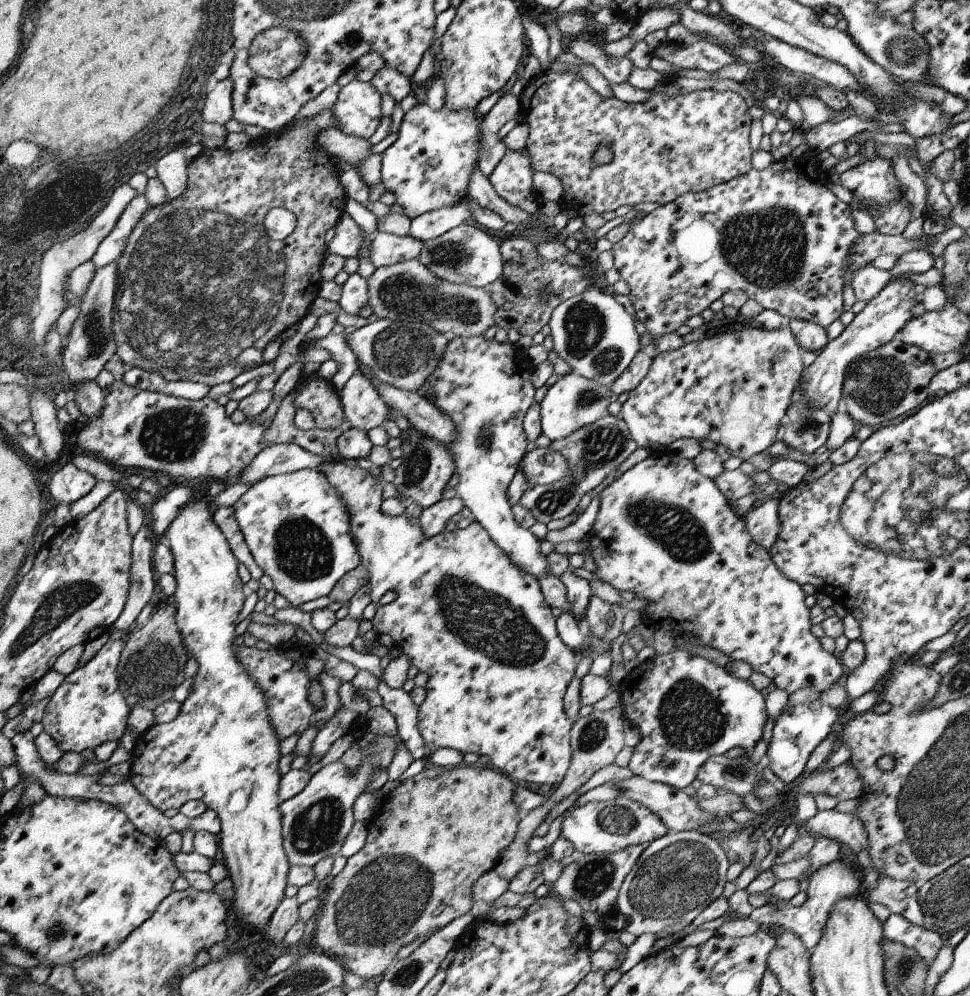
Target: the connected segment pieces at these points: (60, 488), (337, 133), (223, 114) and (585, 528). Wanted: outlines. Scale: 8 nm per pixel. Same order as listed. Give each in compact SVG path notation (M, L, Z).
M73 462L68 463L52 476L50 494L58 502L70 505L86 496L97 482L98 478L92 473L76 468Z
M328 127L319 136L319 146L326 149L332 157L340 157L342 161L355 167L361 160L371 155L372 145L368 139L353 137L336 128Z
M228 76L216 83L216 86L205 96L206 100L202 109L204 123L218 123L224 125L233 118L231 105L231 92L233 82Z
M601 493L591 500L585 512L575 523L560 530L548 531L544 538L540 538L538 542L549 541L556 544L568 540L578 541L588 536L599 510L600 497Z

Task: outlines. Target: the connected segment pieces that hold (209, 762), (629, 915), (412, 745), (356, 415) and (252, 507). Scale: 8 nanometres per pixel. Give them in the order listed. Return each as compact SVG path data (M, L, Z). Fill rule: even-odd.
M192 499L186 504L183 504L178 509L178 514L174 517L174 520L168 525L168 528L164 531L163 539L166 545L170 547L170 552L175 558L173 560L173 572L172 575L176 581L176 588L174 591L174 600L176 614L176 624L180 634L183 638L184 647L187 648L187 652L191 657L196 658L199 664L199 670L194 678L194 689L192 694L181 703L182 708L180 714L171 723L156 723L151 726L147 731L142 732L139 738L136 740L134 748L131 750L131 771L130 780L132 784L155 806L163 813L170 808L178 810L183 804L190 802L192 799L198 799L204 801L208 809L215 809L219 816L222 818L222 830L220 831L220 848L222 850L222 856L225 867L227 868L228 878L233 882L235 890L233 896L233 911L235 912L239 922L249 929L250 932L257 933L264 930L264 926L268 924L270 916L274 914L278 905L284 898L284 888L286 888L286 874L289 874L288 868L288 856L283 847L283 814L280 812L280 802L278 800L278 791L281 781L282 773L279 771L278 760L280 760L280 748L278 748L278 736L275 733L274 725L270 722L270 713L267 712L268 700L263 690L259 688L258 681L254 682L254 677L247 672L247 669L243 667L242 658L240 658L237 652L234 652L232 648L232 642L234 642L234 628L236 628L236 618L238 618L238 612L242 608L242 600L244 600L243 588L241 586L241 580L238 577L238 559L230 552L228 541L222 531L214 524L212 520L212 514L208 510L208 506L204 502Z
M668 831L664 836L653 840L638 862L628 873L620 887L616 908L622 920L624 930L639 937L652 932L657 939L674 936L680 930L689 929L691 922L705 908L708 908L721 894L726 884L726 870L731 865L719 842L700 831Z
M381 679L377 692L380 694L380 698L383 698L383 706L394 715L401 741L410 751L412 758L414 760L428 758L428 748L417 727L419 710L409 693L403 688L390 688Z
M360 371L352 375L338 393L351 428L368 432L371 428L384 425L390 416L389 406Z
M302 469L264 477L254 483L233 507L254 562L263 574L270 576L273 591L284 596L292 607L307 608L311 601L330 594L336 582L361 563L361 556L349 537L350 516L345 510L345 502L332 488L324 472Z

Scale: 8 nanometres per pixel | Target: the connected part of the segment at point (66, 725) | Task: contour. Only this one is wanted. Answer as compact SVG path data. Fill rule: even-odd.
M125 638L111 640L84 666L76 667L48 700L41 723L63 752L94 750L100 743L120 741L127 730L131 708L118 686L117 664Z

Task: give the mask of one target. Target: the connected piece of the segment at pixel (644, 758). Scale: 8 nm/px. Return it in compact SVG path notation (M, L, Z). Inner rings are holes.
M675 647L669 654L655 655L629 672L617 686L624 717L638 728L641 741L634 747L628 767L647 781L669 784L691 791L690 784L707 758L723 755L730 748L742 748L745 754L762 739L769 716L765 699L749 680L736 678L707 659L688 654L687 647Z

